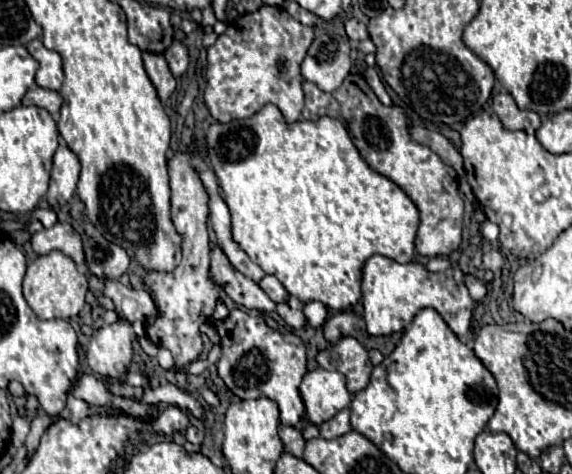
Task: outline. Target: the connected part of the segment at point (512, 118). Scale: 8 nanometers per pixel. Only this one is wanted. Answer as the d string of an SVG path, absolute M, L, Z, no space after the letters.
M508 92L496 94L492 108L506 130L526 130L526 126L536 130L540 126L538 114L532 110L520 110Z

